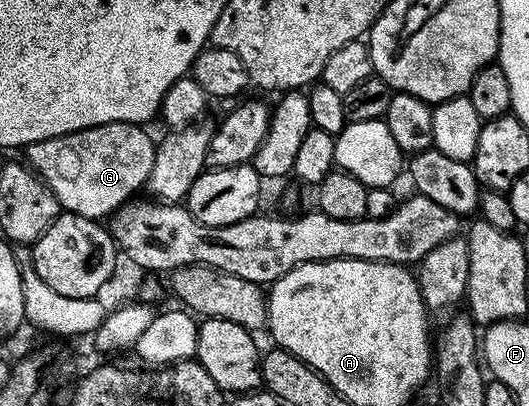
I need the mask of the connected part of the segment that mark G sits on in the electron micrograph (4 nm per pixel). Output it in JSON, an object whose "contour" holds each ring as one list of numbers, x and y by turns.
{"contour":[[104,123,82,129,79,133,66,133,63,137,53,137,37,141,25,146,25,160,38,178,56,195,59,206,67,213,75,213,81,217,106,219,117,213,121,205,135,196,138,188,145,186,152,175,152,163,156,148,155,138,146,134,141,125,124,123]]}

